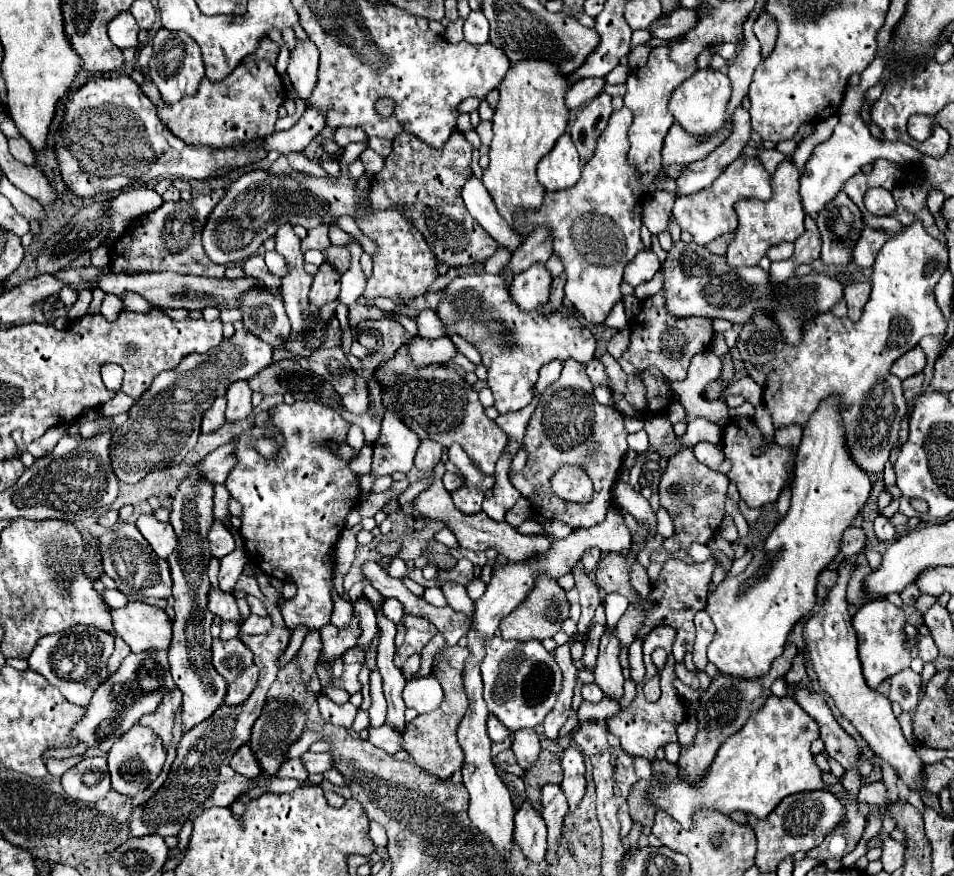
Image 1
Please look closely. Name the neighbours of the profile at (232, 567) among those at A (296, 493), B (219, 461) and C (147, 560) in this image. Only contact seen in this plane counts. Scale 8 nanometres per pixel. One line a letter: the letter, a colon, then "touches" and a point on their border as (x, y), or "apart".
A: touches (246, 554)
B: apart
C: apart

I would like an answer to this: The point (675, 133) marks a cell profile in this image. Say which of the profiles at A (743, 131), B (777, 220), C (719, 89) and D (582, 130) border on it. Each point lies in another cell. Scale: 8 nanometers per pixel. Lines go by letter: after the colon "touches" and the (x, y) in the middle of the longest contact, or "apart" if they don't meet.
A: touches (717, 147)
B: apart
C: touches (698, 134)
D: apart

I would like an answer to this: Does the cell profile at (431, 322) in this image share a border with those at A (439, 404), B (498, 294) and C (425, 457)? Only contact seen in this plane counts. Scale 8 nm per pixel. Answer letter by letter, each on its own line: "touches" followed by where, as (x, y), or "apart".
A: apart
B: touches (440, 321)
C: apart

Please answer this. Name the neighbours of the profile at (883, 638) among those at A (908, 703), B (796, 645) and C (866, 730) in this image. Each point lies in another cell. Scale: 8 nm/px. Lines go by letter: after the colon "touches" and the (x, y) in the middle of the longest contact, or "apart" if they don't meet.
A: touches (897, 673)
B: apart
C: touches (859, 658)

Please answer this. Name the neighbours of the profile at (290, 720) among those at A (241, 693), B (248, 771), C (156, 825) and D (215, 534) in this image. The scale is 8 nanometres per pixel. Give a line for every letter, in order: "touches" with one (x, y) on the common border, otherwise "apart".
A: apart
B: touches (256, 757)
C: touches (256, 720)
D: apart

